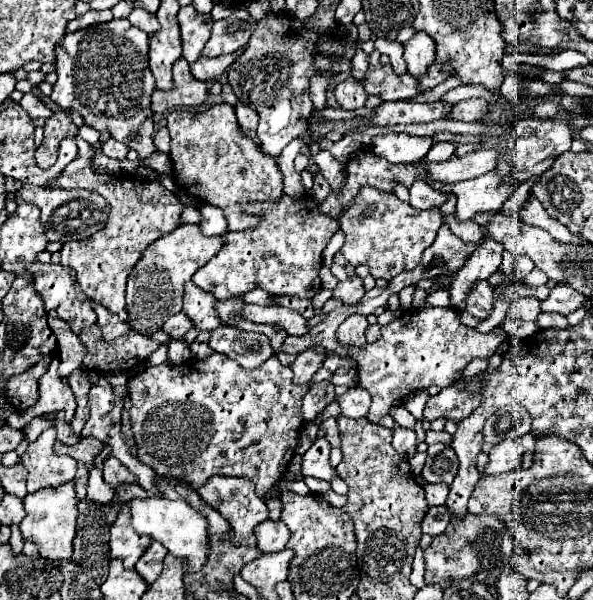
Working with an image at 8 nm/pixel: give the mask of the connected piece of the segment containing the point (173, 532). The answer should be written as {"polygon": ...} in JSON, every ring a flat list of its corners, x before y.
{"polygon":[[162,497,152,499,132,499,132,527,142,533,150,535,154,541,160,541,174,557,184,561,184,575,192,575,194,571,200,571,210,557,210,535,206,517,192,509,186,501,170,501]]}

